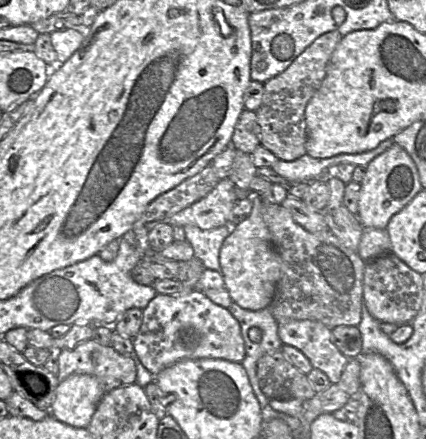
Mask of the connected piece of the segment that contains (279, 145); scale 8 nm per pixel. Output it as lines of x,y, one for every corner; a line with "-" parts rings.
338,31
320,35
284,72
264,83
262,103
255,112
259,124
259,139
261,146
271,151
279,160
294,161
306,154
306,107
321,86
330,57
342,37

